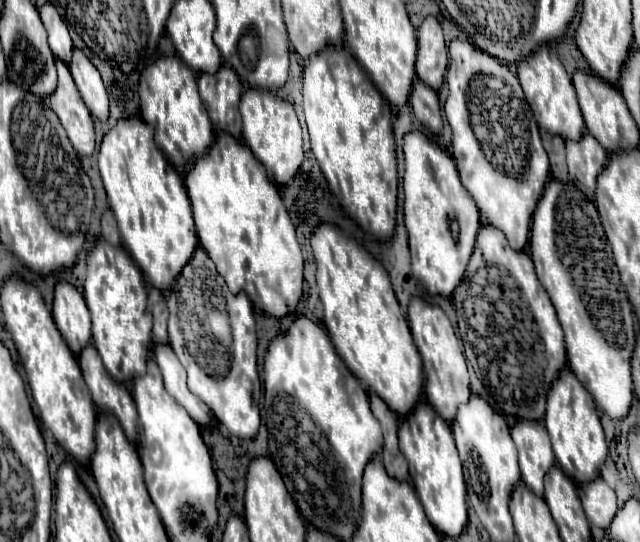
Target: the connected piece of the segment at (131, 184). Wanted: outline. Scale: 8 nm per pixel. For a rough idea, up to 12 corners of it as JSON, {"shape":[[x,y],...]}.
{"shape":[[141,117],[101,141],[123,247],[169,289],[199,239],[183,181]]}

